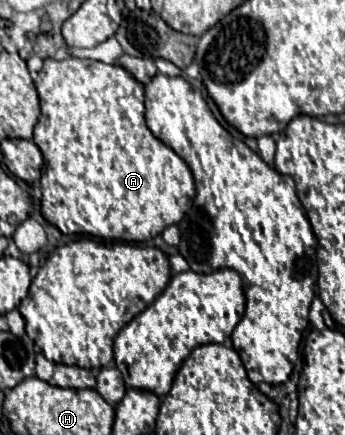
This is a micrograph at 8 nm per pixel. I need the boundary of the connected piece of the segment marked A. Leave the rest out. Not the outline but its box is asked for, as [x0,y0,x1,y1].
[34,58,196,242]

